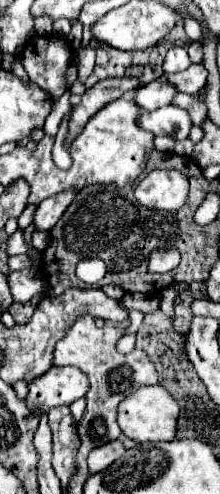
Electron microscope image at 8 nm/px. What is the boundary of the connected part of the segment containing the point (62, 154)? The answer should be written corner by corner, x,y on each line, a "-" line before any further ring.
66,116
66,118
64,118
64,122
60,124
60,132
58,132
58,134
56,134
56,138
54,138
56,142
54,142
54,150
52,150
54,164
56,164
58,168
62,168
62,170
68,170
68,168
70,168
70,164
72,164
68,150
62,146
64,136
66,136
66,122
68,122
68,116

